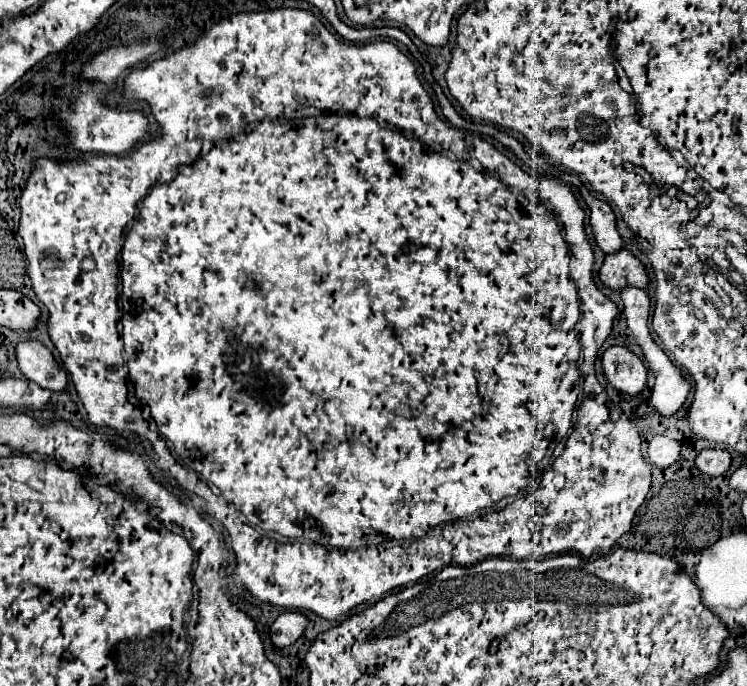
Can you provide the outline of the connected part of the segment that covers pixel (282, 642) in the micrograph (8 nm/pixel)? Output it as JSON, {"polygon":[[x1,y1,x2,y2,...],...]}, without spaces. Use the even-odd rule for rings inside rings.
{"polygon":[[284,611,278,615,274,625,270,627,270,639,276,647,288,647,292,645,298,637,308,627,308,617,296,611]]}

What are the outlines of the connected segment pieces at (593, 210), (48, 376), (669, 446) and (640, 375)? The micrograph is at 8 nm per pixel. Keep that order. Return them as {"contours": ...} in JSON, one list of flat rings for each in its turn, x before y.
{"contours":[[[586,193,584,199,590,207,590,227,592,227,594,241,598,243,598,247,604,253,614,253,616,249,622,249,622,239,616,231,616,219,614,219,612,207,590,193]],[[22,341,16,345,16,359,24,377,36,385,50,391,62,391,66,387,68,373,40,341]],[[654,437,648,445,648,459,660,469,670,467,680,457,680,443,668,437]],[[612,345,602,353,602,369,606,379,624,393,640,393,646,385,644,363,628,349]]]}

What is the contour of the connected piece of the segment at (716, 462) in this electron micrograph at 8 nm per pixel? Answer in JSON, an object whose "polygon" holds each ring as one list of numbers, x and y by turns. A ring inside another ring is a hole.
{"polygon":[[704,449,696,457,696,467,706,475,724,475,730,467,730,453,726,449]]}

